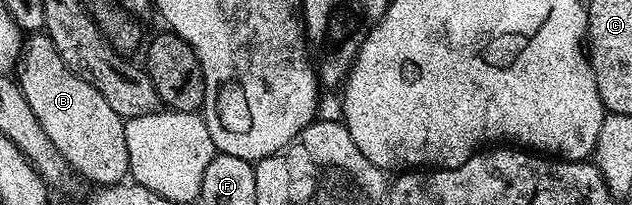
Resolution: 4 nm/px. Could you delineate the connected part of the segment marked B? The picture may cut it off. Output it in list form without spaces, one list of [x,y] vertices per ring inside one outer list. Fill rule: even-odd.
[[[33,32],[24,39],[20,74],[19,85],[27,104],[31,104],[31,112],[35,112],[35,120],[43,124],[43,132],[51,136],[51,144],[67,156],[78,175],[86,183],[97,182],[93,184],[98,187],[124,183],[129,178],[126,119],[121,118],[87,80],[63,64],[63,56],[59,56],[48,34]]]

